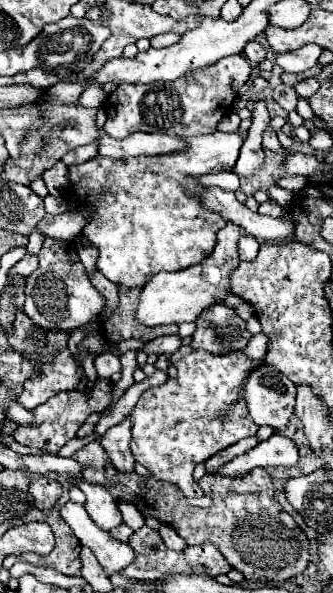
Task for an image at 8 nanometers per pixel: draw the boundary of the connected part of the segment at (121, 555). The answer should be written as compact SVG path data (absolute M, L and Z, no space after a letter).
M67 502L59 508L59 514L67 522L67 526L73 530L73 534L79 538L79 542L93 550L99 564L107 572L107 576L119 572L121 568L129 566L135 560L133 558L135 552L129 548L129 544L123 544L123 542L111 538L109 532L101 530L89 518L89 514L85 512L85 508L81 504Z

